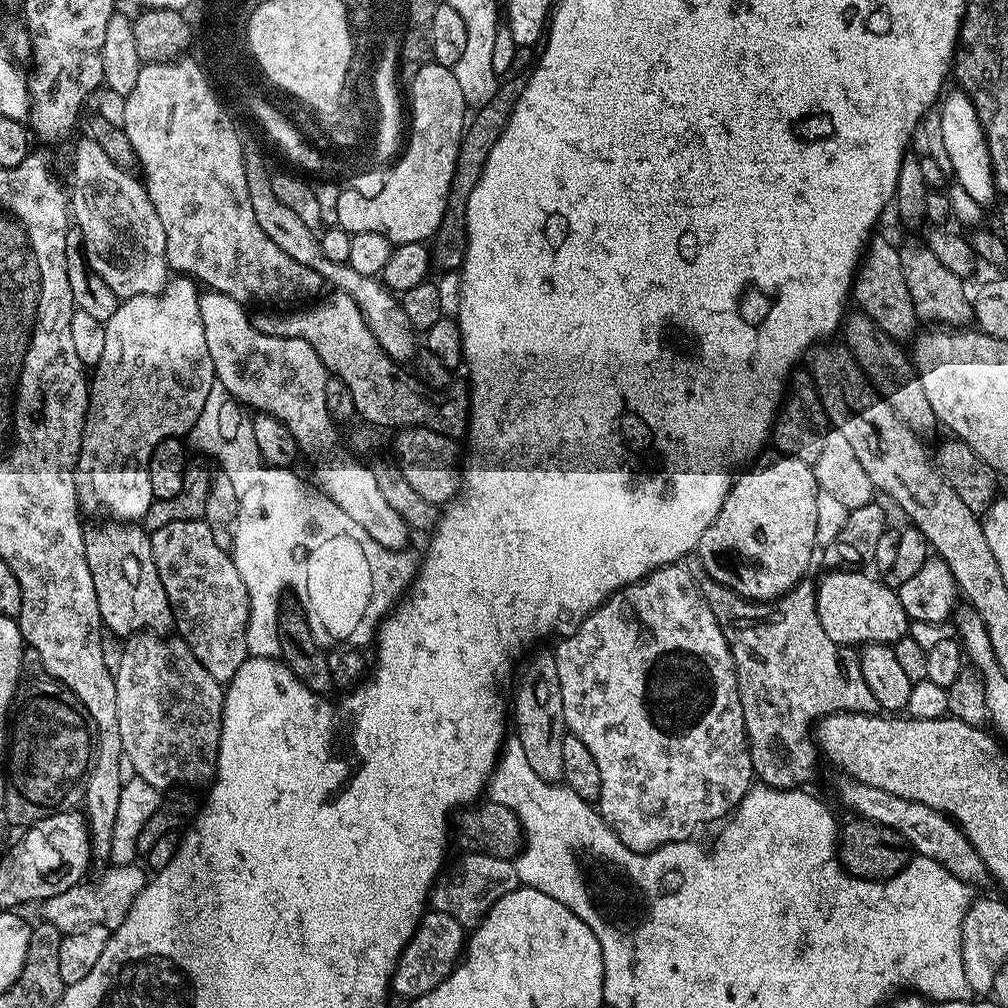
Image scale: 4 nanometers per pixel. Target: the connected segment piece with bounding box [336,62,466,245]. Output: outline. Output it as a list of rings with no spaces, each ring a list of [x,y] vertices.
[[[438,63],[427,64],[410,77],[412,94],[412,145],[404,161],[392,171],[388,188],[376,200],[360,200],[354,190],[345,187],[339,195],[337,220],[347,232],[382,234],[393,245],[431,241],[448,209],[448,193],[456,173],[460,139],[466,127],[466,105],[458,78],[451,68]]]

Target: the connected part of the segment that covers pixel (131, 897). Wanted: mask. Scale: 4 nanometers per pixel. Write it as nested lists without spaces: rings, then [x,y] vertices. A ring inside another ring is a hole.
[[[133,862],[130,864],[117,864],[109,867],[109,872],[101,878],[97,884],[88,884],[89,882],[81,882],[73,886],[72,889],[66,890],[56,897],[50,897],[43,901],[42,908],[44,908],[43,919],[49,924],[58,926],[58,930],[62,934],[70,932],[81,932],[84,928],[89,928],[95,924],[101,924],[102,927],[109,930],[116,928],[126,918],[128,911],[134,906],[134,902],[138,898],[138,894],[142,894],[146,883],[145,869],[139,868],[139,863]]]

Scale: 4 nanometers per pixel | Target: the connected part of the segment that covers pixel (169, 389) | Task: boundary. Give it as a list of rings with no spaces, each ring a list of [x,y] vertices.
[[[172,278],[164,285],[164,291],[155,296],[135,296],[134,299],[117,303],[114,314],[104,324],[106,342],[102,350],[102,358],[94,365],[90,376],[88,393],[88,416],[84,420],[84,437],[80,443],[80,457],[76,463],[76,490],[81,501],[89,500],[92,504],[101,504],[120,522],[136,522],[150,510],[153,502],[150,486],[150,454],[154,454],[154,446],[171,436],[180,438],[191,433],[198,414],[202,414],[202,406],[206,406],[206,398],[210,395],[210,386],[217,383],[214,362],[210,362],[210,350],[206,348],[206,330],[202,326],[202,310],[200,309],[200,292],[198,284],[192,278]]]

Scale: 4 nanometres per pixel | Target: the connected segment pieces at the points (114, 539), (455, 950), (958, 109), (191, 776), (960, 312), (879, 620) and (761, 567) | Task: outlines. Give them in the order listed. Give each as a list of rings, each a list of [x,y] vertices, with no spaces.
[[[140,526],[116,527],[120,528],[112,528],[109,532],[89,531],[86,536],[86,558],[90,574],[94,578],[94,594],[98,594],[101,625],[107,631],[109,628],[116,636],[124,636],[123,638],[132,638],[144,633],[171,633],[174,628],[172,607],[166,598],[166,586],[162,586],[162,578],[158,578],[158,566],[154,566],[151,535]]]
[[[435,910],[425,911],[416,927],[415,934],[402,950],[400,960],[392,972],[391,991],[400,996],[415,998],[422,992],[434,990],[442,981],[451,974],[456,967],[466,943],[465,925],[457,922],[454,917],[445,912]]]
[[[963,90],[949,91],[943,97],[939,107],[942,124],[942,137],[946,154],[949,156],[947,167],[956,175],[955,183],[960,185],[971,198],[977,200],[980,205],[988,206],[992,200],[997,199],[996,179],[992,173],[992,159],[988,149],[988,139],[984,133],[982,122],[978,118],[978,110],[971,98]]]
[[[132,638],[127,641],[120,665],[115,665],[116,701],[118,702],[118,734],[122,738],[124,760],[139,779],[161,790],[175,784],[204,784],[215,777],[220,754],[224,718],[225,685],[220,684],[194,658],[190,646],[179,638]]]
[[[923,243],[908,244],[901,247],[900,258],[906,278],[906,290],[910,290],[917,321],[928,323],[928,326],[943,326],[949,330],[964,330],[974,320],[974,300],[964,289],[965,281],[958,274],[946,270],[938,257],[930,254]]]
[[[844,570],[848,572],[828,572],[815,585],[818,616],[822,622],[822,630],[826,630],[826,638],[830,638],[837,646],[844,644],[886,644],[895,646],[899,640],[909,635],[909,616],[902,608],[899,594],[895,587],[887,588],[880,580],[867,576],[864,570]]]
[[[783,454],[775,458],[777,460],[769,464],[757,463],[752,466],[757,468],[749,467],[735,477],[726,502],[722,502],[722,510],[718,510],[718,518],[714,518],[706,534],[702,534],[698,545],[700,562],[709,576],[716,580],[714,582],[753,602],[778,600],[795,588],[807,577],[804,575],[812,564],[812,551],[818,548],[816,531],[820,483],[816,480],[813,465]]]

